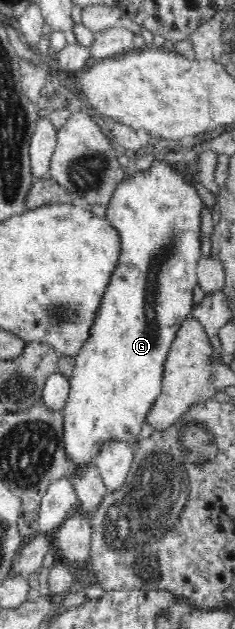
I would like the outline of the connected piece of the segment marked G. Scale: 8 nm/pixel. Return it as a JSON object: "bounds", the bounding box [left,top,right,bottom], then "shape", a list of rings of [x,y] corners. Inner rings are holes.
{"bounds":[62,159,205,467],"shape":[[[155,159],[145,171],[121,174],[116,190],[114,190],[112,198],[107,204],[105,219],[114,226],[114,229],[118,232],[118,236],[120,236],[118,263],[116,263],[116,267],[114,267],[114,271],[110,275],[110,281],[106,287],[106,291],[104,291],[104,295],[102,295],[102,301],[96,311],[96,315],[94,315],[94,324],[90,327],[90,335],[88,335],[88,339],[86,339],[84,345],[80,347],[78,354],[74,356],[74,369],[69,378],[69,396],[67,397],[66,407],[62,410],[64,413],[64,442],[66,442],[66,452],[70,454],[74,467],[86,466],[86,463],[94,461],[94,458],[97,457],[102,447],[113,440],[120,440],[120,442],[126,442],[134,446],[135,438],[140,433],[142,425],[147,423],[147,414],[153,407],[158,394],[160,394],[162,371],[164,370],[164,363],[172,345],[174,335],[176,335],[176,331],[178,331],[181,323],[190,317],[190,311],[193,309],[194,302],[192,295],[194,293],[192,291],[194,291],[194,287],[198,283],[196,267],[198,267],[198,260],[203,255],[200,251],[200,217],[205,204],[202,202],[196,186],[188,178],[188,175],[196,175],[193,174],[191,169],[183,163],[177,164],[176,162]]]}

